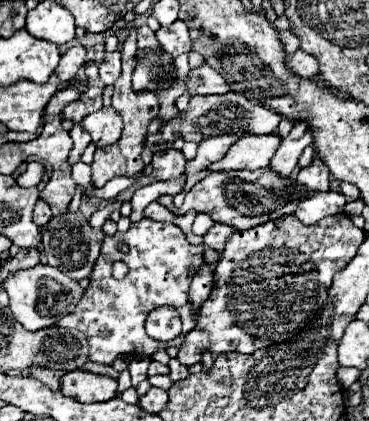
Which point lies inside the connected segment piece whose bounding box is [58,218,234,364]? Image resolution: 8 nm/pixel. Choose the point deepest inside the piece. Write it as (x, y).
(160, 261)

